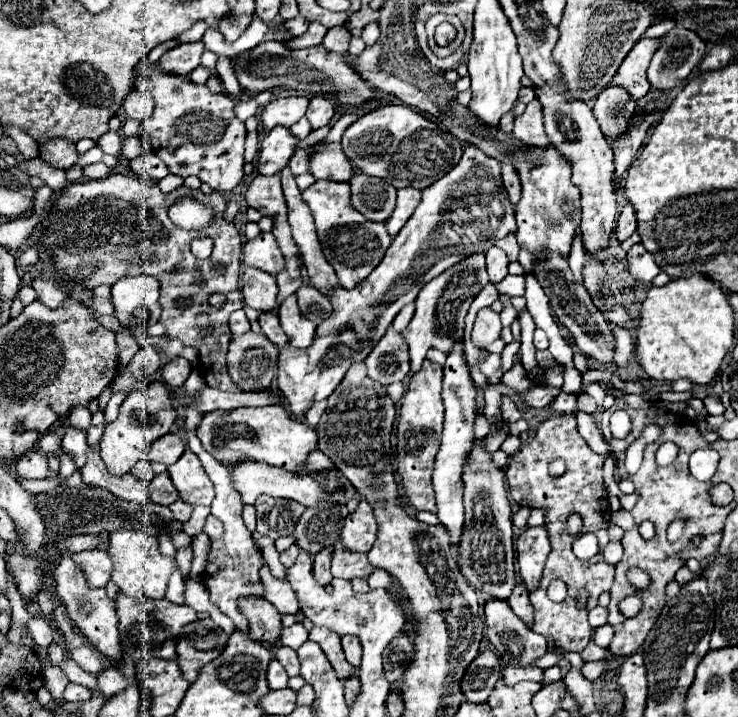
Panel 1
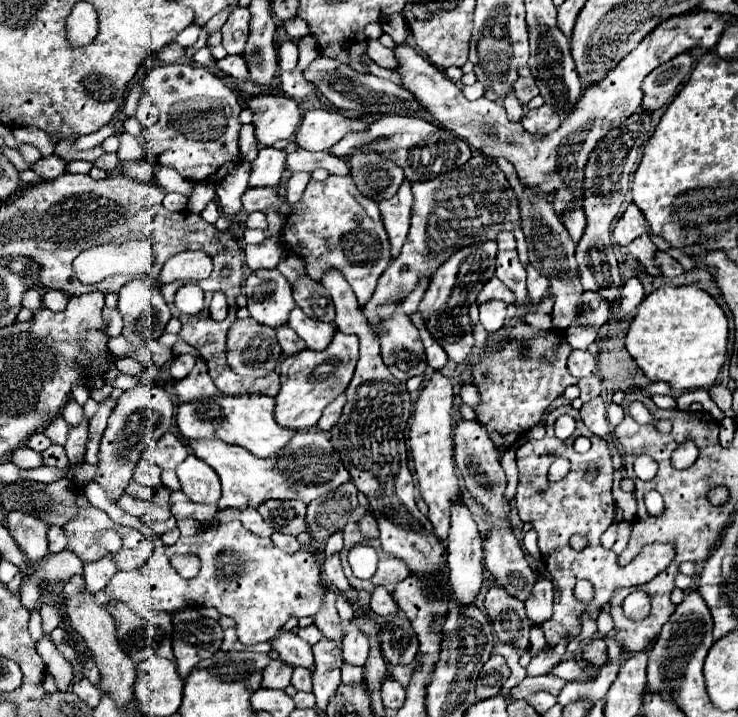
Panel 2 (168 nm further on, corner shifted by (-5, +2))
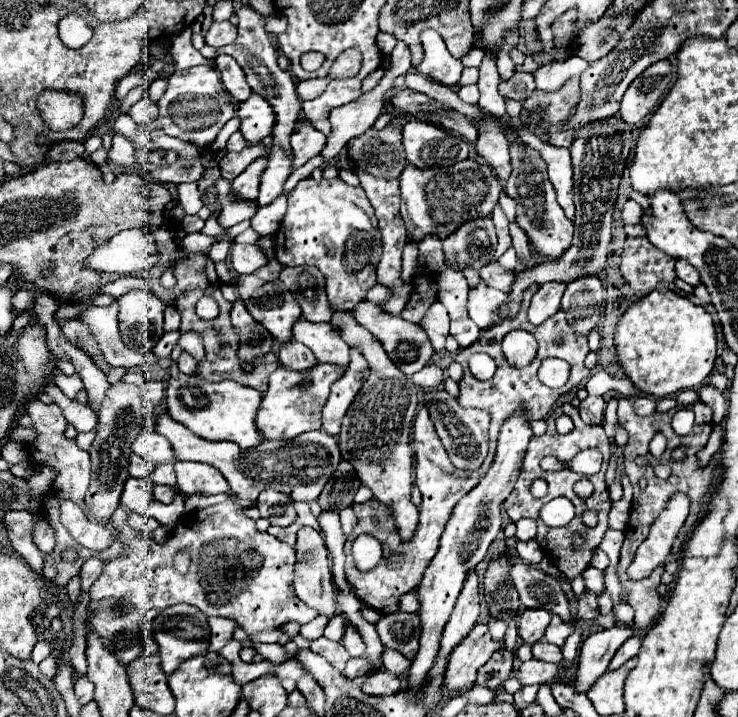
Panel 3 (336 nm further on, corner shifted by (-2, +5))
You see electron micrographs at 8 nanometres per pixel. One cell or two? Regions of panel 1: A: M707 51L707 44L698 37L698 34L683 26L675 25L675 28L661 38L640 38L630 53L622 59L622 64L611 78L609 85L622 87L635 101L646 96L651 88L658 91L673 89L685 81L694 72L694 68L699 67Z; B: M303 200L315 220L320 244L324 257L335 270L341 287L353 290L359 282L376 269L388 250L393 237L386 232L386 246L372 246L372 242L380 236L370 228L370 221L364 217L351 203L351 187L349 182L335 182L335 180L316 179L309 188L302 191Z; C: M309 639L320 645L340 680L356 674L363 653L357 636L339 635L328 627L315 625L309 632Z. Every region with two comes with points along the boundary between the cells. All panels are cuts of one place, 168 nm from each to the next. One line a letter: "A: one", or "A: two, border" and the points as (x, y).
A: two, border (661, 38), (646, 70), (647, 81), (651, 87)
B: one
C: two, border (341, 635), (340, 644), (345, 659), (356, 669)

